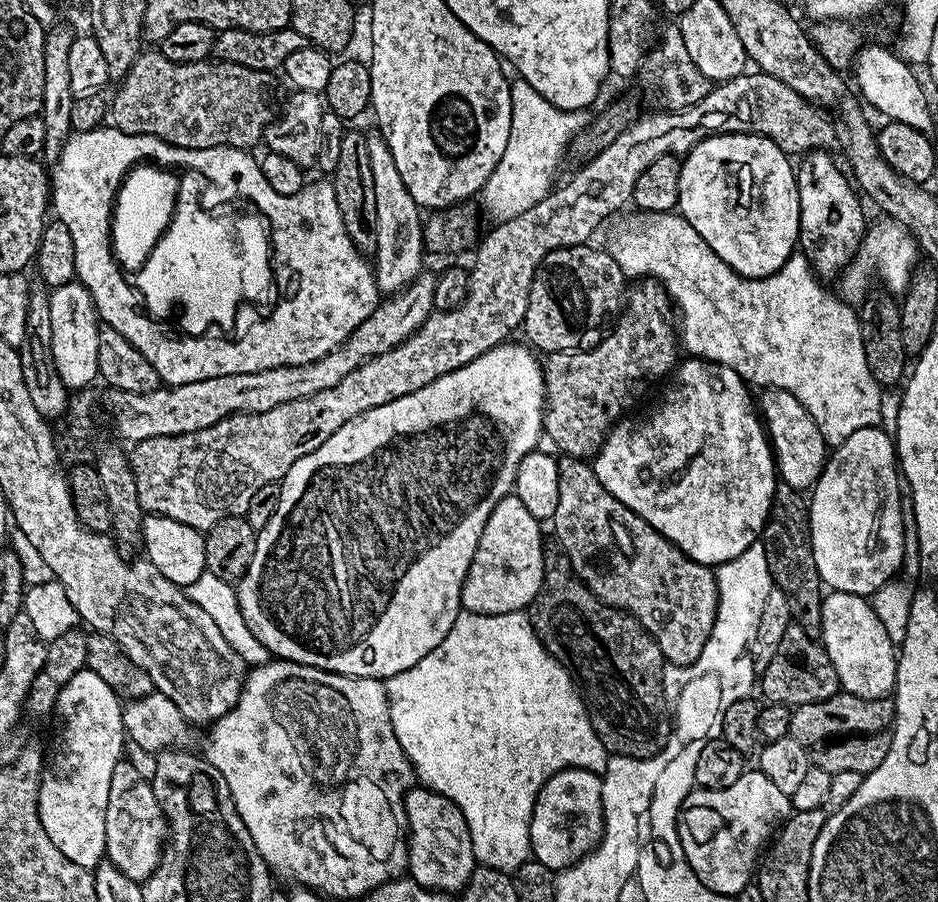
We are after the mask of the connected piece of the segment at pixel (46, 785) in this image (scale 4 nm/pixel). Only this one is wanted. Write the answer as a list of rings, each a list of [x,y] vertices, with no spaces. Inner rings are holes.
[[[84,667],[81,672],[74,674],[74,678],[70,678],[70,682],[66,682],[66,686],[62,686],[62,694],[58,694],[58,702],[54,709],[55,716],[56,741],[52,744],[52,753],[50,751],[47,753],[44,773],[42,774],[42,786],[38,794],[38,814],[42,818],[42,830],[46,830],[50,842],[54,842],[54,846],[58,846],[58,850],[62,850],[62,854],[66,854],[66,858],[70,858],[70,862],[74,862],[74,866],[95,870],[106,856],[106,802],[110,798],[110,778],[114,775],[114,766],[118,766],[118,762],[126,752],[122,700],[113,688],[106,686],[106,682],[102,682],[102,678],[98,678],[96,672],[91,672],[88,667]]]

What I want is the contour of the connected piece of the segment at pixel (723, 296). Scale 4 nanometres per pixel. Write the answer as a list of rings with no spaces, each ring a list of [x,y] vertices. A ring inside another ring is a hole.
[[[637,211],[635,215],[636,217],[632,220],[632,232],[620,232],[613,238],[612,245],[610,245],[612,257],[614,262],[618,262],[618,266],[623,270],[625,277],[651,278],[663,284],[665,292],[674,301],[679,315],[680,312],[684,315],[681,320],[680,317],[678,320],[678,336],[682,341],[683,351],[685,348],[688,351],[685,353],[689,357],[713,360],[716,364],[730,366],[730,370],[734,370],[749,385],[760,384],[761,389],[777,388],[794,394],[794,398],[798,398],[798,402],[802,402],[802,406],[806,406],[808,413],[816,419],[816,424],[820,427],[820,433],[824,435],[825,445],[829,449],[836,448],[842,442],[846,442],[846,438],[850,438],[850,434],[854,434],[854,430],[874,428],[880,424],[882,388],[881,385],[877,384],[874,374],[870,374],[870,366],[866,366],[866,350],[864,349],[864,339],[862,338],[857,309],[853,305],[844,303],[843,299],[837,298],[835,295],[833,295],[834,297],[827,296],[820,289],[821,281],[813,272],[812,264],[804,257],[803,252],[799,250],[793,252],[792,256],[774,274],[764,276],[761,280],[747,280],[744,276],[739,276],[730,266],[726,266],[726,262],[722,262],[722,258],[718,258],[718,254],[714,254],[714,250],[710,250],[710,246],[706,246],[706,238],[702,238],[702,234],[698,234],[698,230],[694,230],[694,226],[690,226],[690,222],[685,216],[680,215],[679,211]]]

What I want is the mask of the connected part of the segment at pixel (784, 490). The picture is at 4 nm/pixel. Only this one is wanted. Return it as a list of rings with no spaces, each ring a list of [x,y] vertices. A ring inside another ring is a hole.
[[[783,482],[777,483],[776,493],[772,495],[772,505],[768,511],[768,521],[764,524],[762,543],[771,583],[786,594],[789,602],[791,623],[802,626],[808,636],[816,638],[820,635],[826,588],[818,574],[818,566],[814,566],[808,500],[800,496],[803,495],[797,489]]]

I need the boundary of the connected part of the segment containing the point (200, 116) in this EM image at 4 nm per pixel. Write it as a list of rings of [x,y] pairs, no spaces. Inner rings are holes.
[[[148,50],[141,51],[140,57],[134,62],[134,66],[130,66],[130,70],[127,74],[124,75],[123,80],[119,81],[115,85],[116,93],[113,96],[110,96],[110,107],[108,109],[107,119],[110,121],[111,127],[118,129],[122,134],[130,134],[130,135],[152,135],[154,138],[161,139],[162,142],[166,142],[167,144],[173,144],[176,147],[186,147],[186,148],[243,148],[245,150],[255,149],[255,144],[258,145],[264,139],[264,132],[268,128],[269,124],[272,123],[274,119],[274,104],[272,108],[272,88],[268,85],[268,80],[270,80],[269,73],[259,72],[258,70],[250,70],[246,66],[238,66],[237,64],[231,64],[230,62],[226,62],[225,60],[217,60],[215,58],[209,58],[203,60],[202,62],[186,62],[183,64],[182,62],[170,62],[170,58],[166,58],[163,56],[159,50],[152,50],[152,52],[148,52]]]

